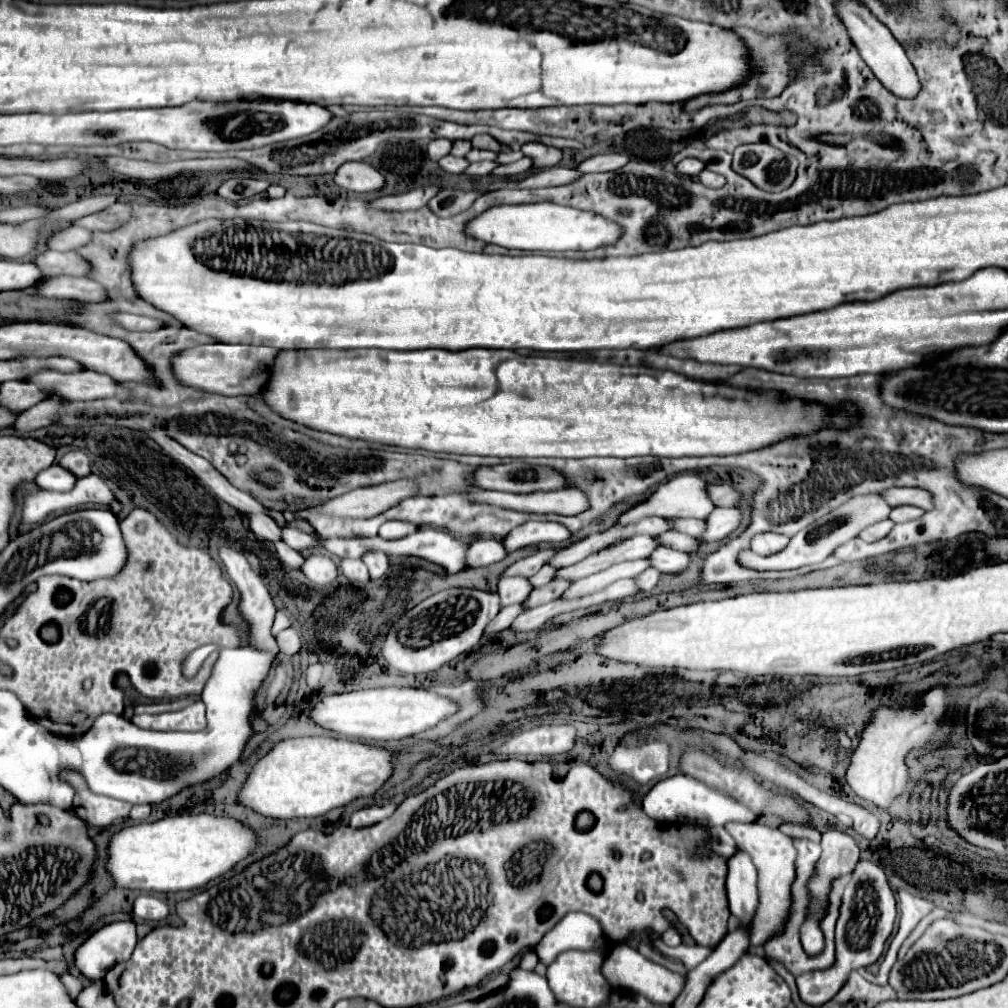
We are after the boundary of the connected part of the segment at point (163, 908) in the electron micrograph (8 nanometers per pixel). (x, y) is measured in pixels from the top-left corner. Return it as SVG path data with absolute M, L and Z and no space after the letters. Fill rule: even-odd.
M139 895L131 911L137 921L163 921L169 915L167 903L157 895Z

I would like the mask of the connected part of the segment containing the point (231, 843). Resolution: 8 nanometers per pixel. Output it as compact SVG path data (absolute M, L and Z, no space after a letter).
M173 815L161 821L139 823L111 835L105 869L113 887L145 893L175 893L205 887L211 879L233 869L255 845L255 833L229 817Z

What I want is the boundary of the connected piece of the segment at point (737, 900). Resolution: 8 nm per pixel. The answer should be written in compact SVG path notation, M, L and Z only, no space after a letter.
M741 849L735 851L733 857L727 859L727 899L729 909L735 917L747 923L757 905L757 869L747 853Z

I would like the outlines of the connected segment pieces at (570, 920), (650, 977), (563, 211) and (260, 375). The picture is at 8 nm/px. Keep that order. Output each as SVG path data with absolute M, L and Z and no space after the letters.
M567 913L545 937L535 945L539 961L549 965L559 953L570 949L609 951L609 941L601 925L587 913Z
M619 943L613 947L613 951L607 955L605 963L603 963L603 975L607 977L607 981L611 983L613 989L627 989L633 993L643 995L645 999L649 999L651 1003L665 1003L665 1005L673 1005L673 999L679 997L679 993L685 987L687 977L679 975L675 971L669 971L667 967L649 961L647 957L643 957L637 949Z
M555 203L533 205L495 205L465 225L465 235L483 243L501 245L521 251L589 251L611 245L619 239L621 229L617 223L607 221L595 213L563 207Z
M197 345L197 349L185 349L173 355L171 359L171 369L175 379L181 385L215 385L215 390L208 390L209 393L215 395L225 395L225 397L237 397L237 395L257 395L259 389L265 385L267 377L269 377L269 367L271 361L275 359L279 351L271 349L271 347L252 346L252 345Z

